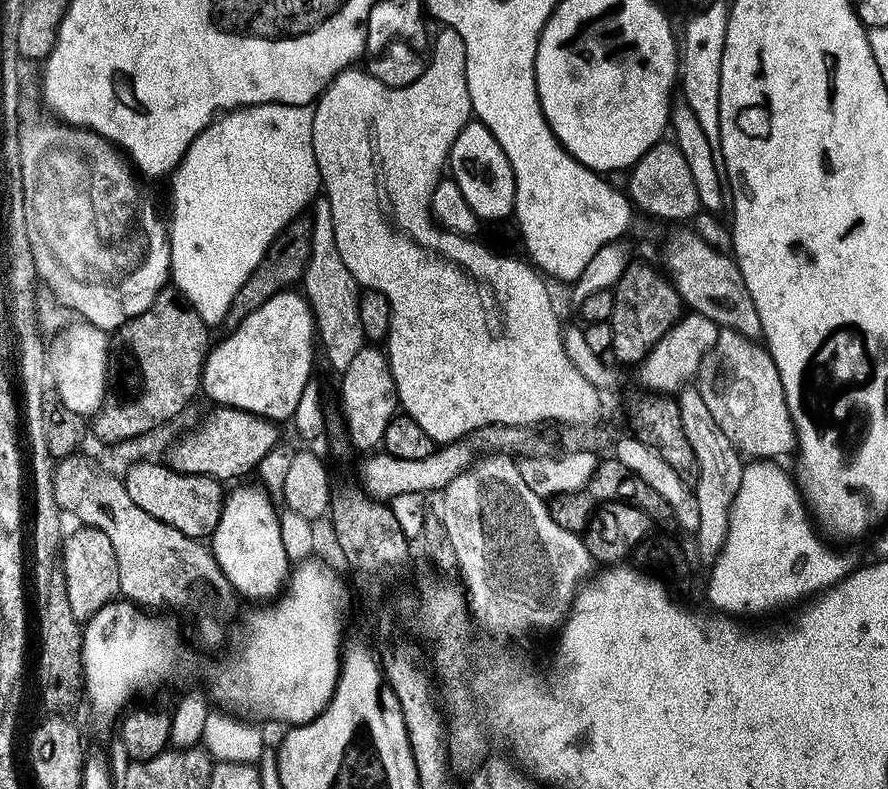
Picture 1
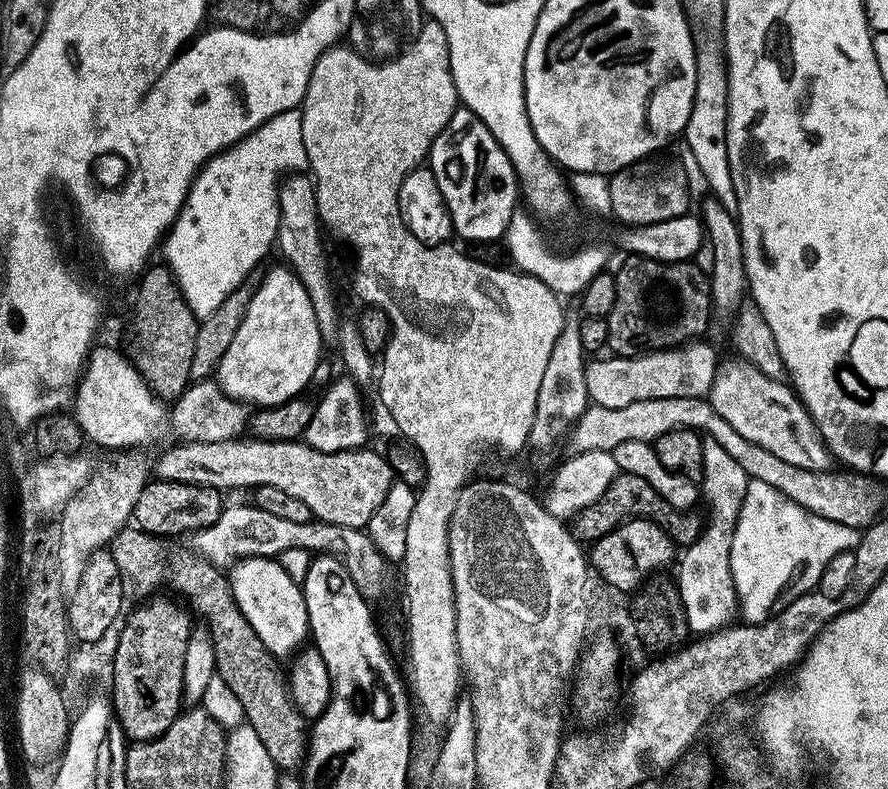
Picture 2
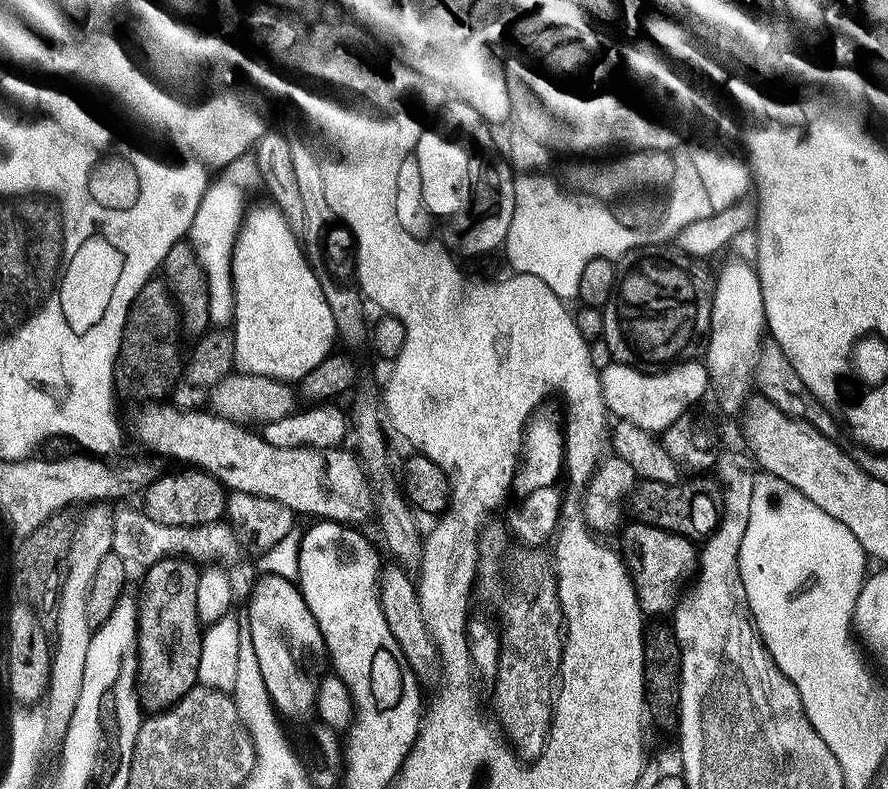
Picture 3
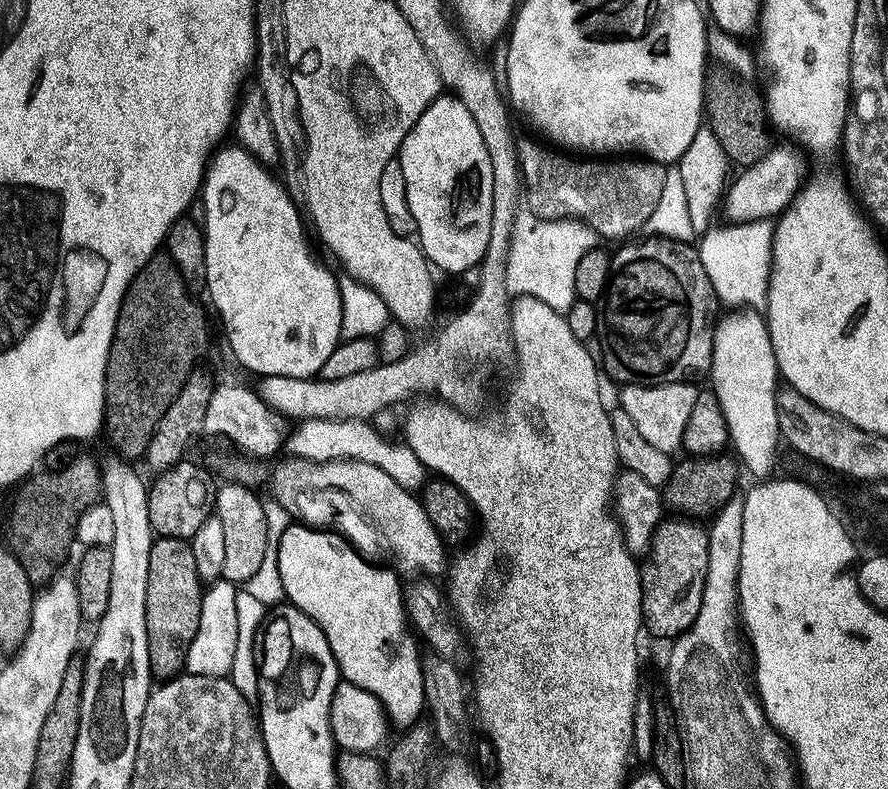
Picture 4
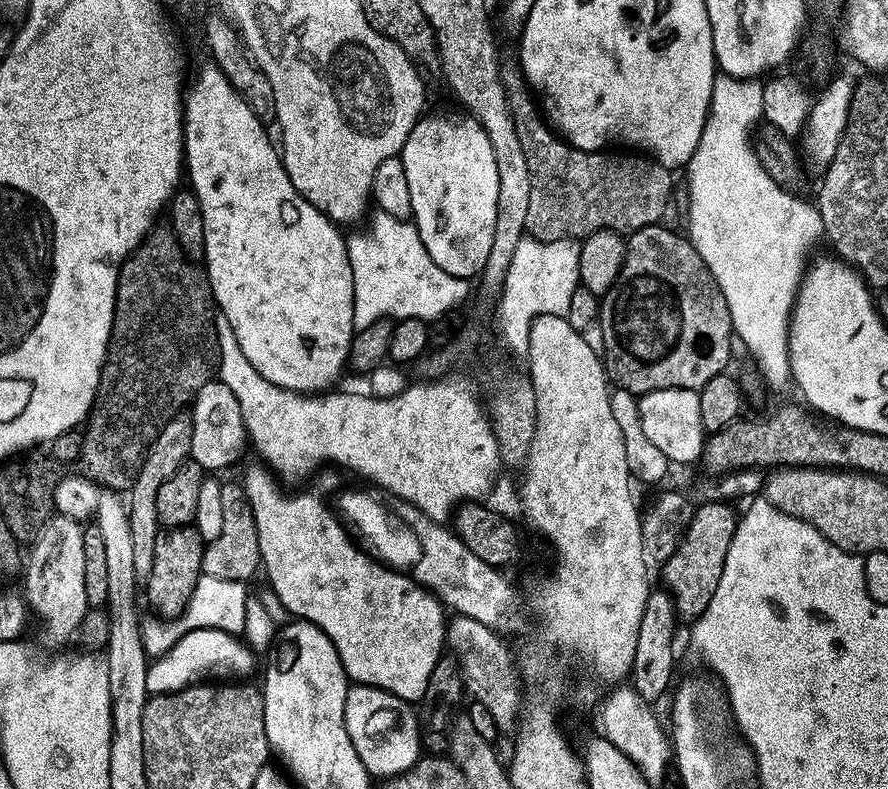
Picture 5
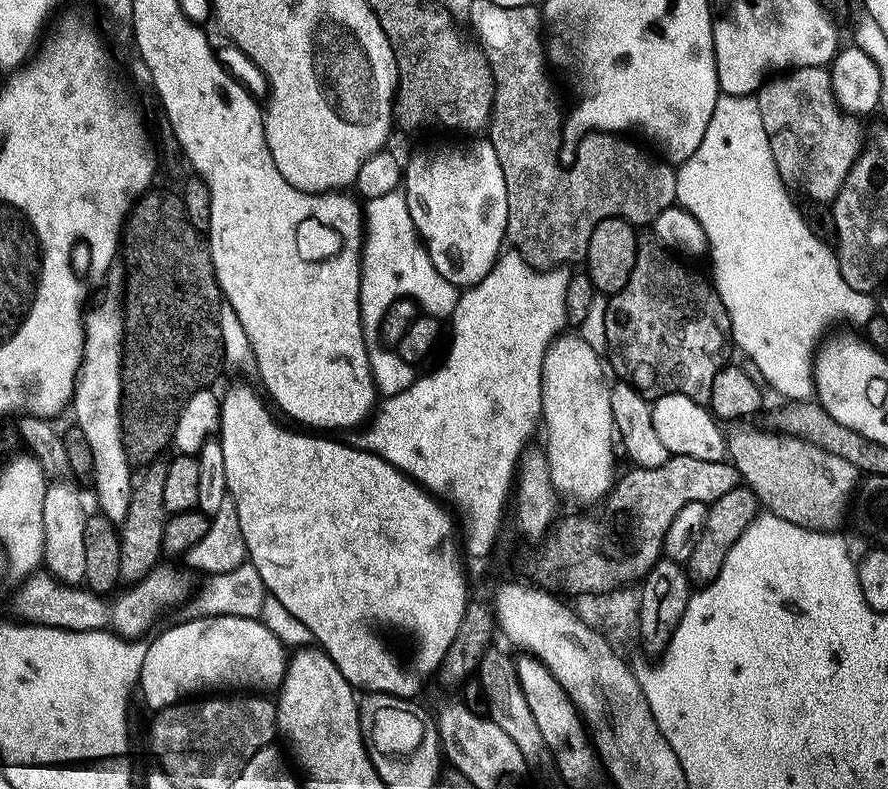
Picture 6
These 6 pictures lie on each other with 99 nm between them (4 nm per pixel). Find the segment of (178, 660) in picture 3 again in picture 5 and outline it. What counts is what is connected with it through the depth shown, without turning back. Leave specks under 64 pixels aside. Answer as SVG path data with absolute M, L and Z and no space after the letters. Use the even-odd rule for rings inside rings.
M192 524L173 528L161 527L154 542L153 569L146 583L148 600L152 603L153 613L179 617L194 594L195 587L202 575L202 558L206 543L202 534Z

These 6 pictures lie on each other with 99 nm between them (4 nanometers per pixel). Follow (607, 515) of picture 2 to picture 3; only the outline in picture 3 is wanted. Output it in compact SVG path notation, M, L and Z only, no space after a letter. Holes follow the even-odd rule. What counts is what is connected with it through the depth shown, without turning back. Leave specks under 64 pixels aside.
M633 479L632 488L621 500L620 510L623 519L629 524L641 524L647 528L658 528L661 532L676 536L683 544L694 546L697 550L706 546L706 542L710 542L710 538L716 529L716 521L718 519L718 504L715 499L712 500L704 492L699 492L699 487L689 487L688 491L677 498L673 493L662 490L654 482L646 482L645 480Z

